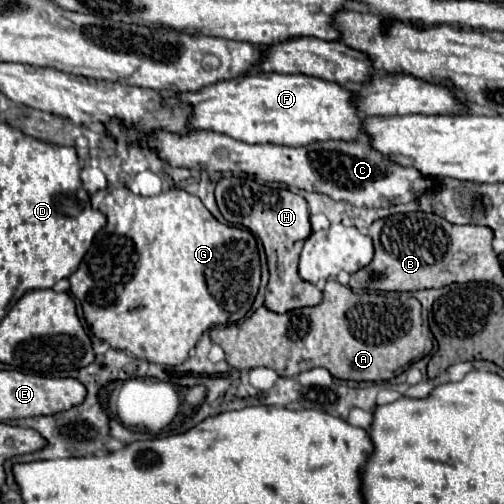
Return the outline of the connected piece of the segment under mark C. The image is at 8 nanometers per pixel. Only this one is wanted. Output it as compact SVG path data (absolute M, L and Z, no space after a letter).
M191 130L185 136L171 132L157 132L145 138L145 146L157 148L159 156L171 166L205 168L219 172L247 172L265 182L283 182L289 188L301 188L307 192L321 192L333 200L345 200L365 208L389 208L393 204L405 204L419 198L423 192L435 190L435 180L419 174L417 168L403 168L387 156L379 156L375 148L365 140L357 142L315 142L301 148L277 146L277 144L245 144L225 134Z

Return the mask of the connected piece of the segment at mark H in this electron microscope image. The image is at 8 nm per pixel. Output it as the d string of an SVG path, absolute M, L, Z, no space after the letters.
M229 176L229 178L219 180L215 188L215 198L217 198L217 206L221 214L225 216L229 224L245 226L263 242L269 274L271 274L267 292L265 292L265 306L279 314L295 310L295 308L317 306L323 298L321 292L311 282L305 282L297 272L297 260L303 248L303 240L307 240L307 236L311 234L309 210L303 196L293 194L287 188L275 190L265 184L257 184L251 178Z

